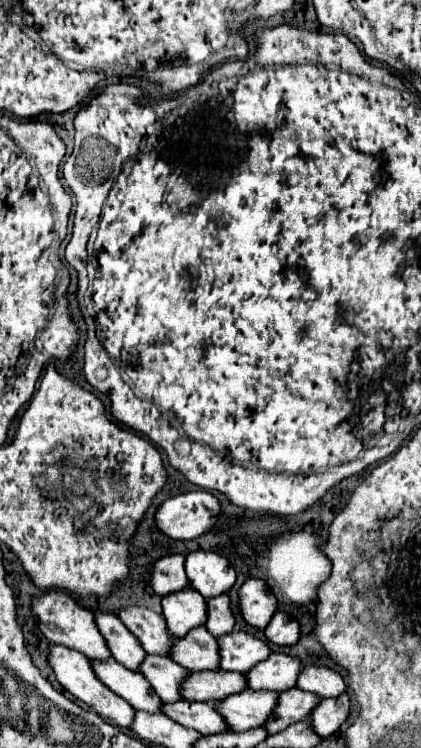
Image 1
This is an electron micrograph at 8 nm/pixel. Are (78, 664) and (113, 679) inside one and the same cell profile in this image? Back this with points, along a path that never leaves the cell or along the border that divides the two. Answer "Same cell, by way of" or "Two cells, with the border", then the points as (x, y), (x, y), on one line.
Two cells, with the border (91, 660), (90, 663), (92, 664), (94, 675), (108, 689), (111, 689), (112, 693), (122, 697), (135, 710)

